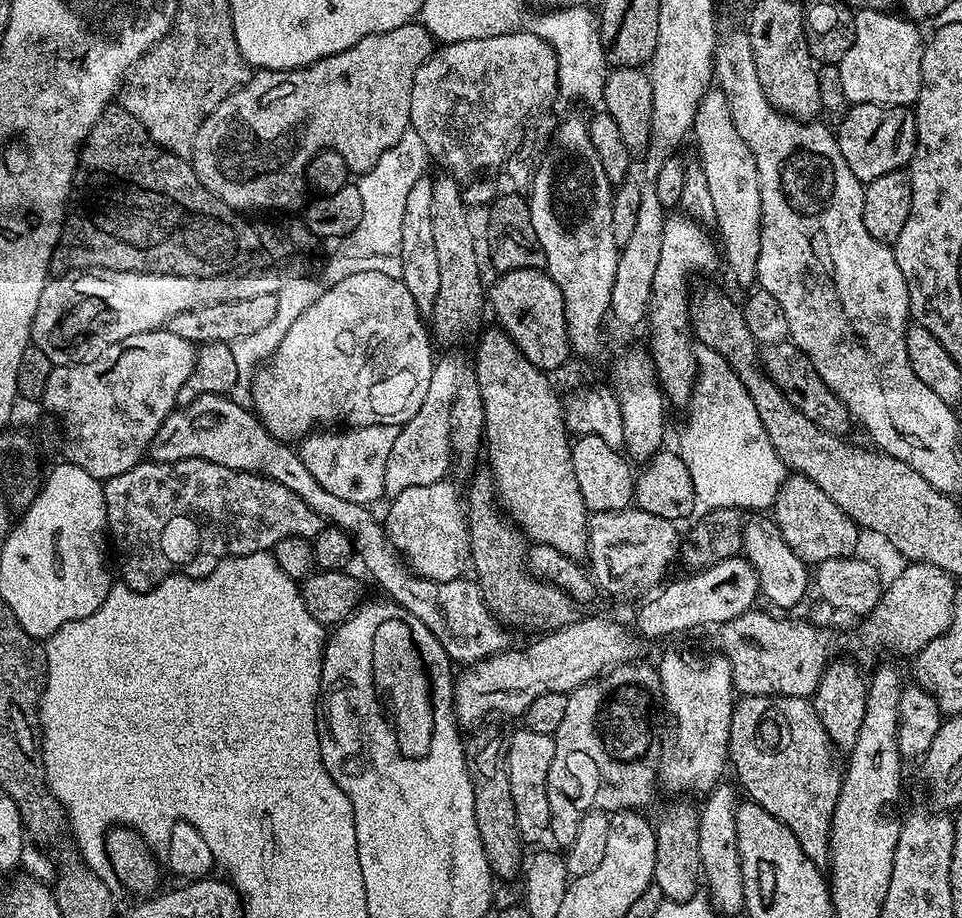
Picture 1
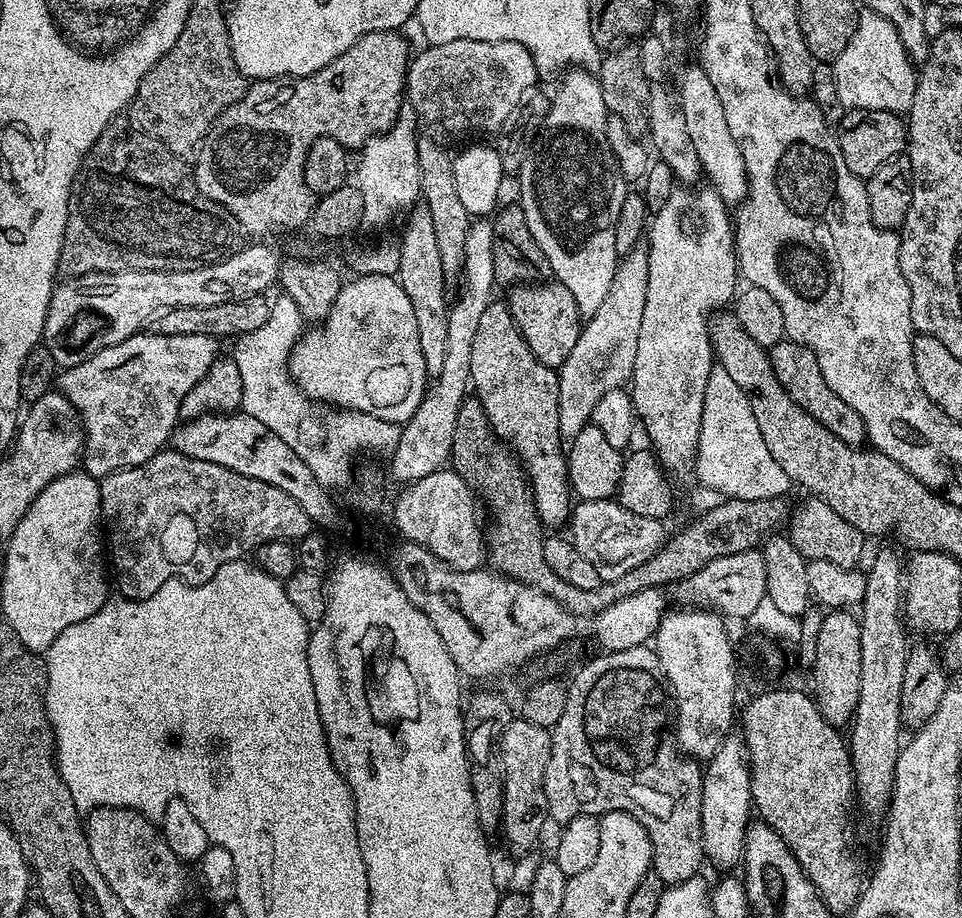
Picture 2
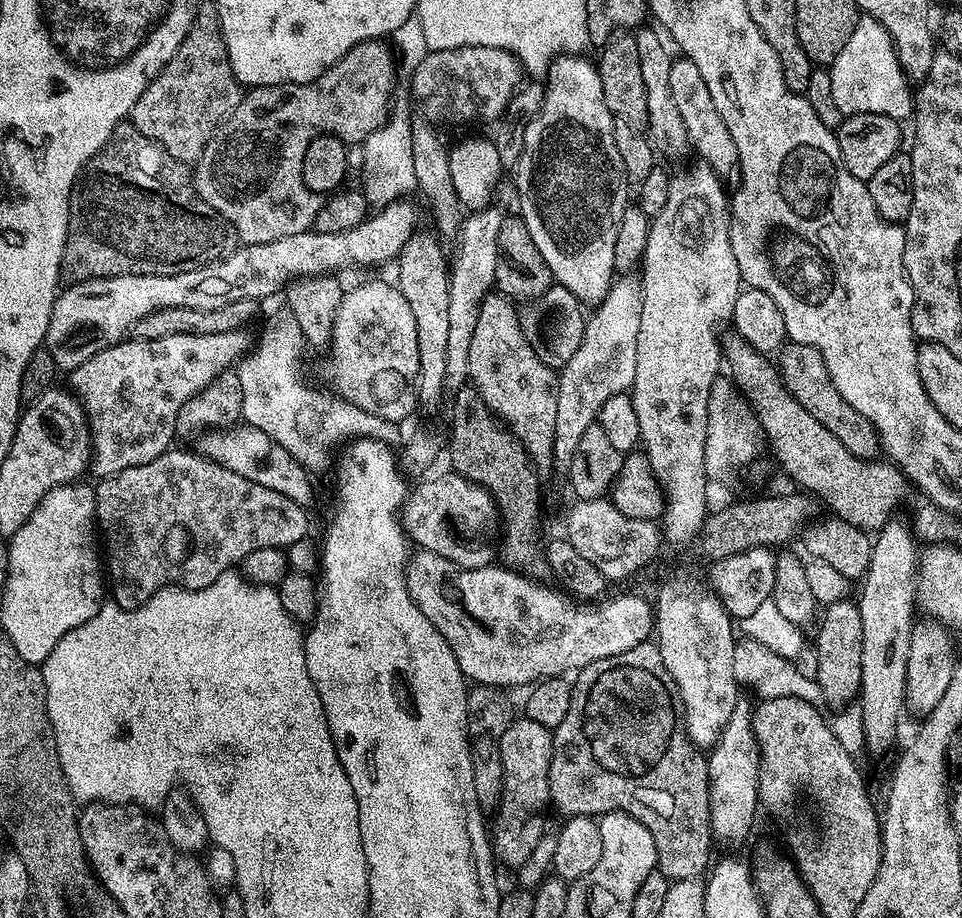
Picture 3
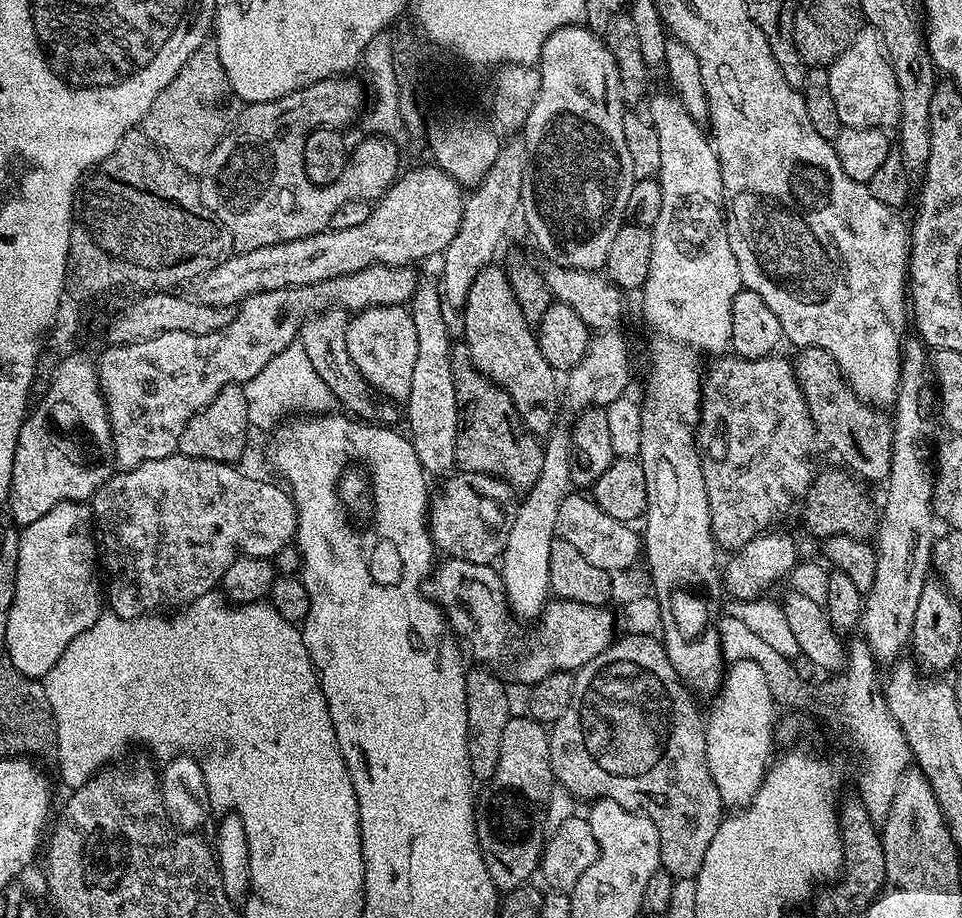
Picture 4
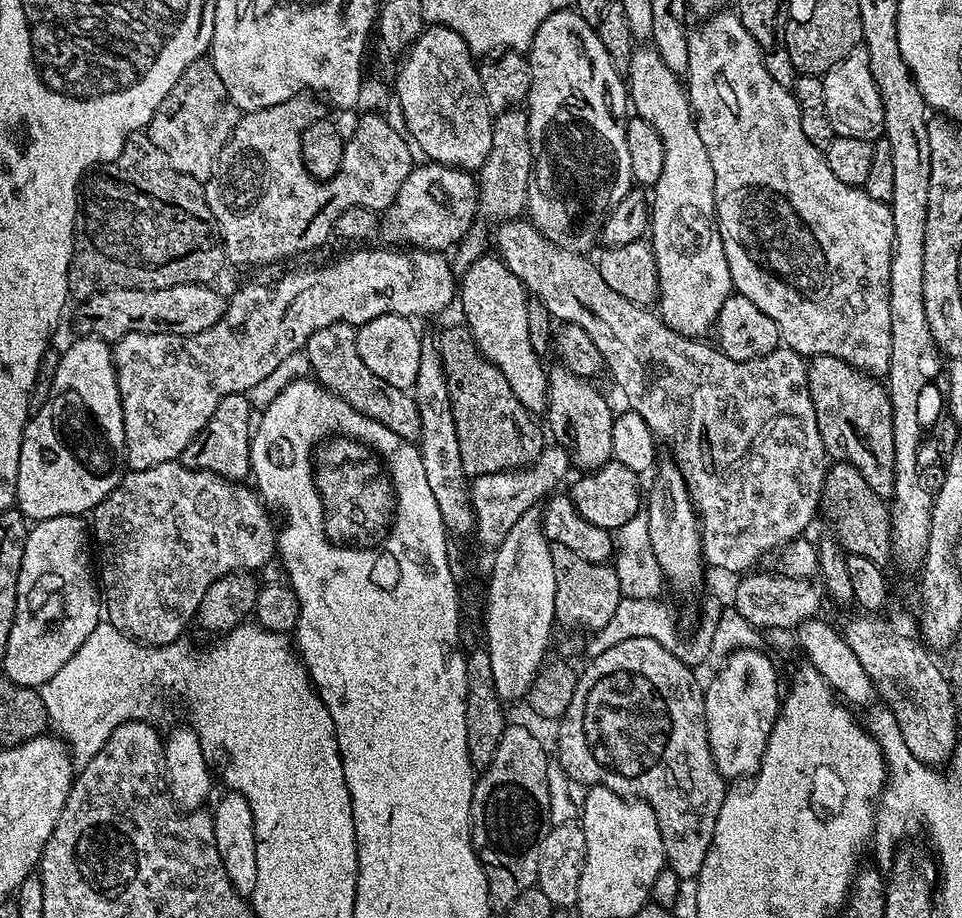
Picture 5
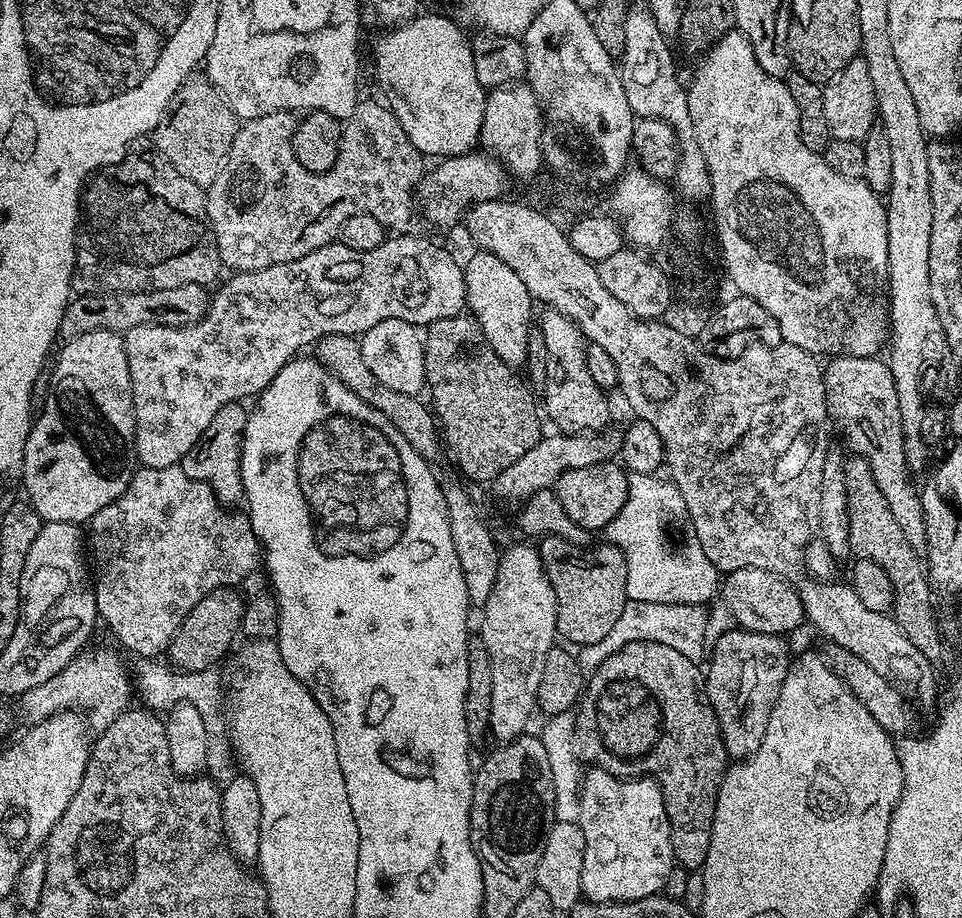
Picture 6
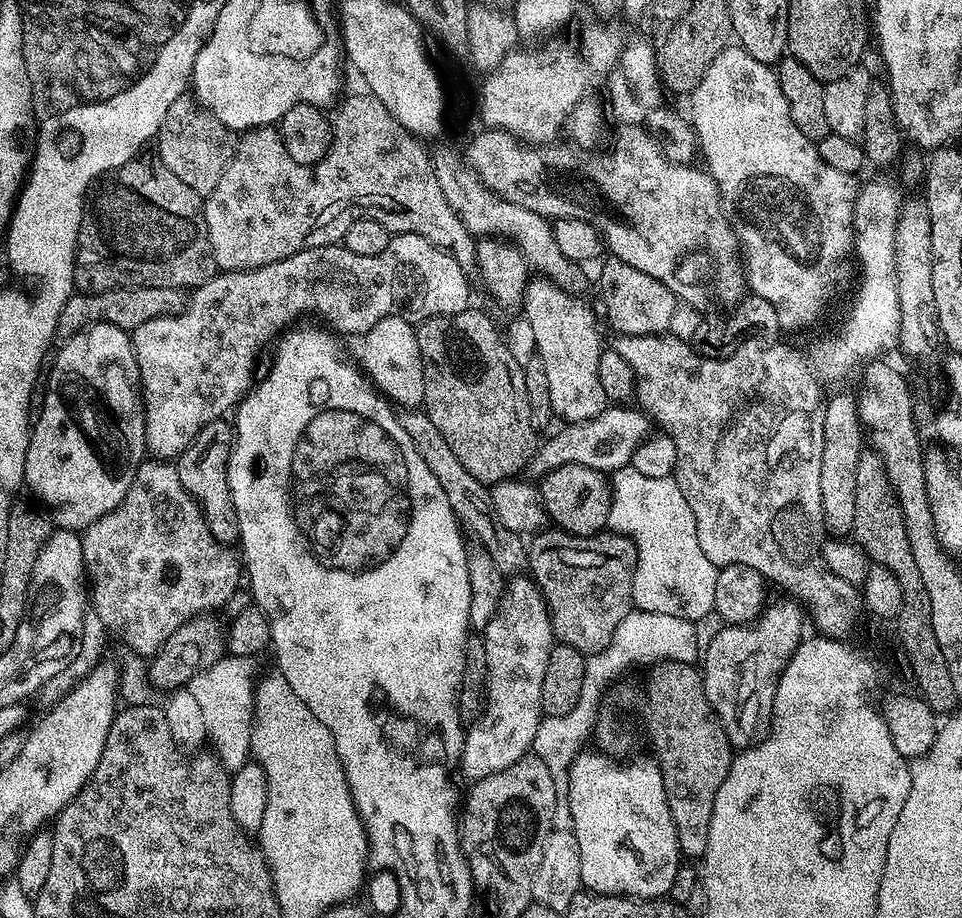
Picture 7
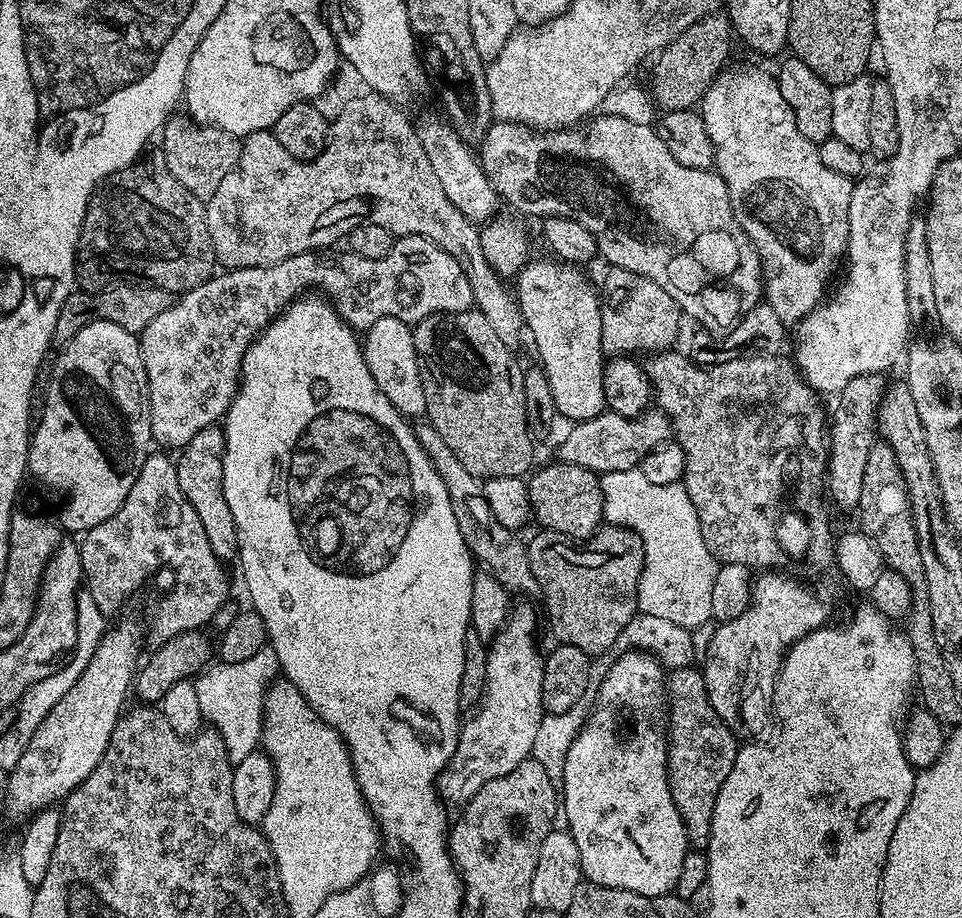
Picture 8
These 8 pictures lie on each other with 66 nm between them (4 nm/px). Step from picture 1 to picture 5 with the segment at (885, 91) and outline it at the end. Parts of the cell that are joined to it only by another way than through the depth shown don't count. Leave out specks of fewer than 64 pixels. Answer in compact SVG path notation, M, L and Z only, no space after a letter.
M863 46L855 48L838 66L834 66L822 77L826 90L826 114L836 135L846 138L872 140L881 135L884 126L884 107L874 82L868 52Z

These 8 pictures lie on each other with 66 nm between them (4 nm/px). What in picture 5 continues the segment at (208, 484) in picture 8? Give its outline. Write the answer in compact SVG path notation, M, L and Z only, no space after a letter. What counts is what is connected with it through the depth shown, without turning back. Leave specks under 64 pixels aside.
M242 392L230 394L222 398L218 406L214 406L210 422L206 422L206 426L193 438L190 446L182 450L179 461L194 470L206 470L237 482L247 481L250 476L250 446L253 431L254 407L251 400Z

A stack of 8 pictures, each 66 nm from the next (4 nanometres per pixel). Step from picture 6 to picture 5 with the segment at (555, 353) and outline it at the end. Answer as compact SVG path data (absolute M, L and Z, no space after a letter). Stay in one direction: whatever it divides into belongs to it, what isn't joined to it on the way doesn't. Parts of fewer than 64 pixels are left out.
M553 363L548 373L548 416L549 433L572 432L572 441L566 444L573 469L580 468L581 473L593 472L612 459L612 431L614 430L614 411L608 400L592 385L591 379L579 376L564 367Z

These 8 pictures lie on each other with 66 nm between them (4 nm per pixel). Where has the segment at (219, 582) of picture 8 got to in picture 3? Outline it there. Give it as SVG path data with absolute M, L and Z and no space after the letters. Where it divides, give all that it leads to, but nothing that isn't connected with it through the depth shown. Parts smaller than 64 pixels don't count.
M179 446L173 447L167 452L163 452L158 458L146 462L142 466L134 466L122 470L116 476L103 477L95 485L96 489L96 526L99 539L102 541L102 552L106 557L106 576L110 581L110 596L119 608L140 608L150 597L159 592L160 589L172 586L182 588L205 588L210 586L215 580L229 570L235 569L250 550L262 550L263 548L279 548L286 550L290 542L298 542L305 539L308 533L308 516L305 505L296 504L286 494L278 494L278 490L270 490L270 486L258 486L258 482L250 482L250 478L242 478L234 470L226 470L218 462L209 460L207 456L199 451L183 452Z

